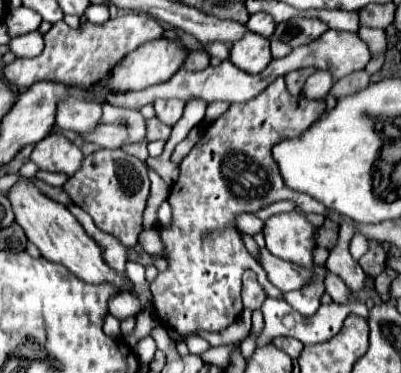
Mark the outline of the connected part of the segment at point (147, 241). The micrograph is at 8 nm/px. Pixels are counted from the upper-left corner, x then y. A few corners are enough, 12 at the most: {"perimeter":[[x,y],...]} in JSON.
{"perimeter":[[142,228],[138,244],[146,254],[160,254],[162,240],[156,230]]}

